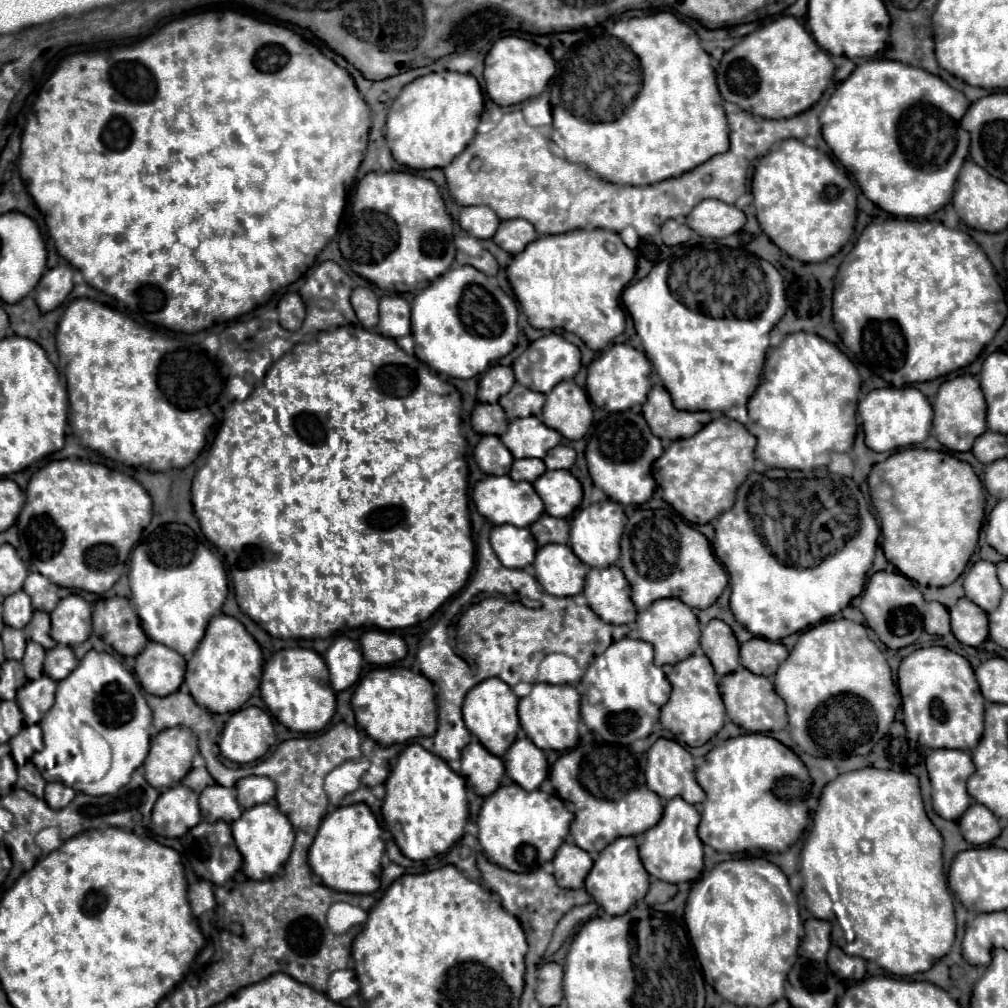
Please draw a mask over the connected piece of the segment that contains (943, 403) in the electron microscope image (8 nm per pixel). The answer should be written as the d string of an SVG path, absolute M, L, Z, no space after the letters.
M970 374L942 382L932 406L934 406L934 436L948 450L968 452L974 440L986 432L986 400L980 382Z

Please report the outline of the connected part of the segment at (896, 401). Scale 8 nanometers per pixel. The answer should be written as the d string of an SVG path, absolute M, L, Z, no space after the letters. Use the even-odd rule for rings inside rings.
M912 386L872 390L858 402L858 414L862 418L864 442L874 452L888 452L920 444L928 438L932 426L932 406L926 400L926 396Z

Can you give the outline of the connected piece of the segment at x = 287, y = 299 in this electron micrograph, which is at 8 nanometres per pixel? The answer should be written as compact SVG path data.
M286 292L278 302L280 324L286 330L298 330L306 318L306 306L298 292Z

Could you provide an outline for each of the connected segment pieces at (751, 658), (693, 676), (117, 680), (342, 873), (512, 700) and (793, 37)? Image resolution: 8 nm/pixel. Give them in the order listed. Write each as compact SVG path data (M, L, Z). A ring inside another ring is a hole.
M752 638L740 646L742 666L758 676L772 676L786 658L788 650L780 642L770 642L766 638Z
M694 654L674 666L664 666L666 678L672 684L670 700L660 708L660 722L666 730L674 734L674 740L686 746L706 744L726 720L726 710L722 696L718 692L718 680L710 660L704 654Z
M90 650L78 664L78 668L64 680L58 682L56 690L56 702L54 706L42 716L40 728L44 734L44 750L36 752L32 756L32 762L42 774L48 774L48 768L52 764L52 756L58 754L58 740L62 746L64 742L74 736L76 730L76 714L80 714L80 722L86 722L96 732L100 732L110 748L112 748L112 768L108 774L90 784L76 782L72 788L76 792L84 792L90 796L104 796L118 792L126 782L130 782L132 772L142 766L148 750L150 750L150 734L148 728L152 724L152 710L148 708L142 688L136 682L136 678L110 654Z
M352 804L352 806L340 806L334 812L326 814L308 850L308 862L312 872L320 876L328 888L338 892L370 894L380 886L382 854L384 854L384 842L378 820L374 818L374 814L366 804Z
M488 678L476 684L466 694L462 714L466 728L482 742L482 746L486 746L486 750L490 750L494 756L502 756L508 750L508 746L516 740L516 734L520 730L516 708L518 708L518 698L510 690L510 686L500 678Z
M779 16L773 20L760 24L759 27L740 40L732 50L728 50L718 66L718 88L724 100L738 104L742 110L752 112L762 118L790 118L794 114L800 114L808 110L812 104L816 104L822 96L822 92L828 88L834 74L834 64L824 52L810 32L804 28L802 21L792 16Z

